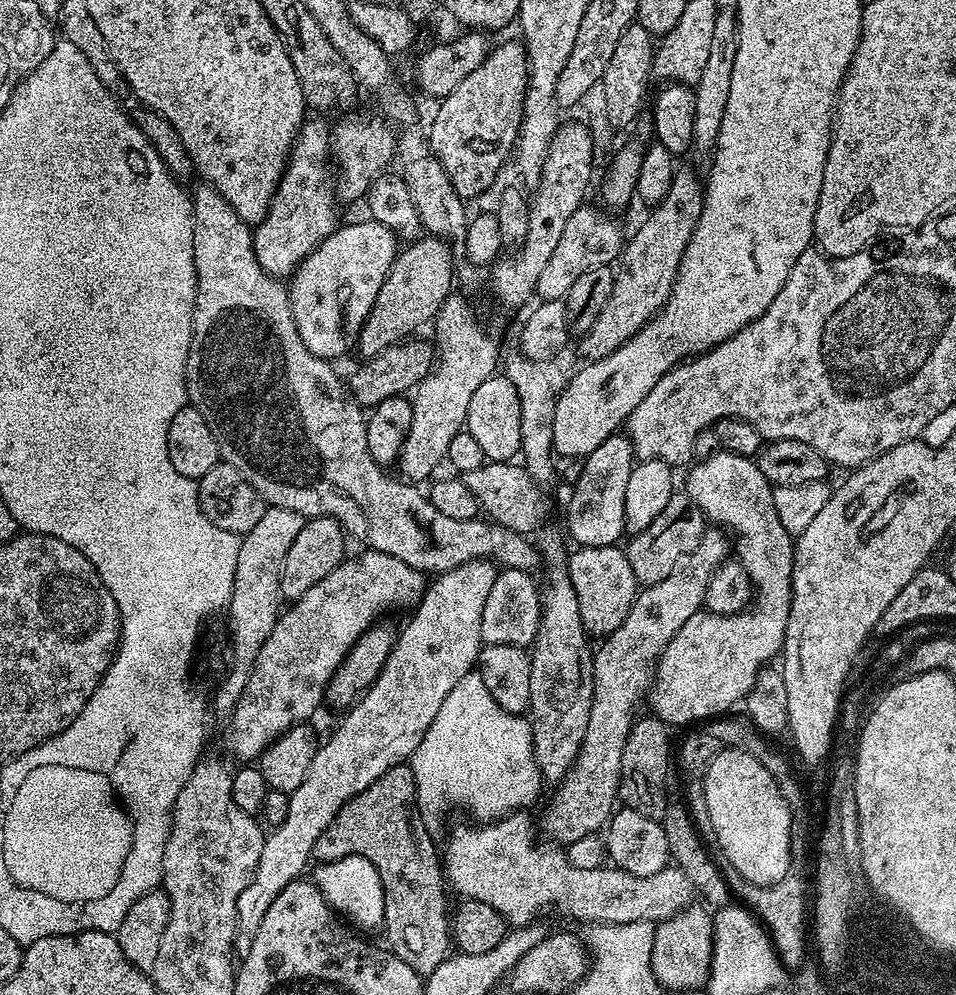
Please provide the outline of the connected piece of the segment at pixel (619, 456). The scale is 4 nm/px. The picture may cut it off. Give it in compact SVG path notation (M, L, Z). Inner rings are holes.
M624 434L606 438L598 450L583 457L580 477L568 500L567 535L570 540L572 535L573 545L589 548L621 543L620 535L625 535L626 532L626 482L630 482L633 463L632 441Z

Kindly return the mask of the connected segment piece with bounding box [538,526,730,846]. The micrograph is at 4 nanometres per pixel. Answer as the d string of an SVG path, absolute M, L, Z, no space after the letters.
M709 527L687 561L676 568L670 578L641 587L622 626L599 641L600 649L595 649L592 658L592 705L586 738L572 769L555 785L553 792L556 793L544 808L544 817L538 820L549 841L567 846L587 835L599 833L612 819L620 795L622 750L626 750L626 738L634 723L632 711L643 696L645 699L649 695L656 678L656 661L664 647L678 630L682 630L690 614L704 608L708 579L729 556L729 537L719 527Z

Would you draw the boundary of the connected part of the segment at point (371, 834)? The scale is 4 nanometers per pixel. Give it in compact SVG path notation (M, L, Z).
M407 763L394 766L378 778L362 794L350 798L334 814L334 822L322 830L318 842L314 842L312 860L316 862L334 862L347 856L366 858L378 870L378 878L384 887L384 923L383 931L388 931L387 947L406 966L410 966L421 976L427 978L432 971L438 969L450 955L450 904L444 897L446 892L446 877L442 867L442 856L438 844L434 841L433 833L424 825L424 817L416 801L416 783L411 767Z

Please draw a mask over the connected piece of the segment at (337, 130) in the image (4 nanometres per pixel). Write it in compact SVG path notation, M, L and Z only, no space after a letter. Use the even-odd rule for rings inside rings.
M357 110L347 113L342 122L331 127L331 157L336 165L337 197L344 203L360 201L368 188L396 156L397 135L391 125L377 115L370 116Z

